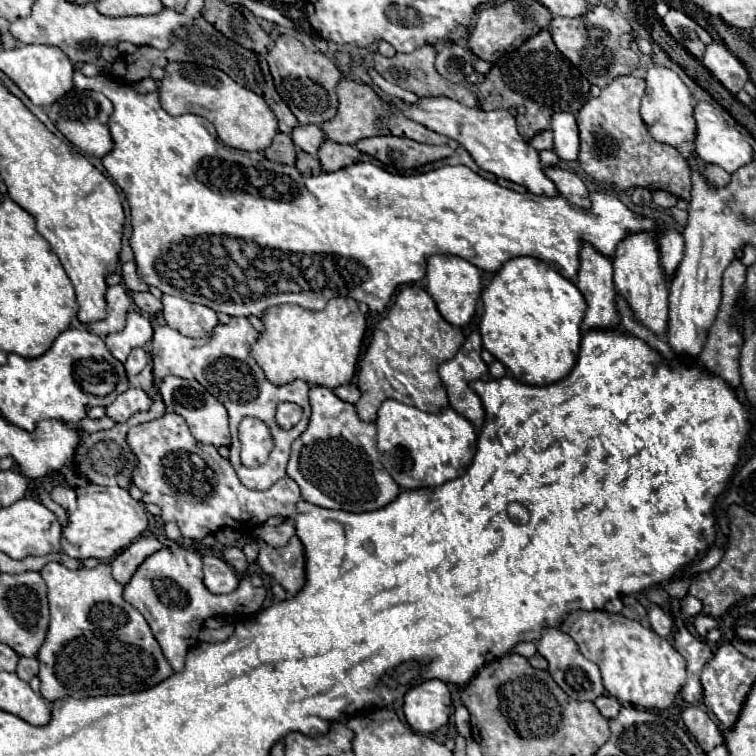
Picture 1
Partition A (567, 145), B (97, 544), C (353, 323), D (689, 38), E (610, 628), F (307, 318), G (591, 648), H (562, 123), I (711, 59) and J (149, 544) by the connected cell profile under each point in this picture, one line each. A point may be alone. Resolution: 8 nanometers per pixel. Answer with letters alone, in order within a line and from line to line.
A H
B
C F
D
E G
I
J

